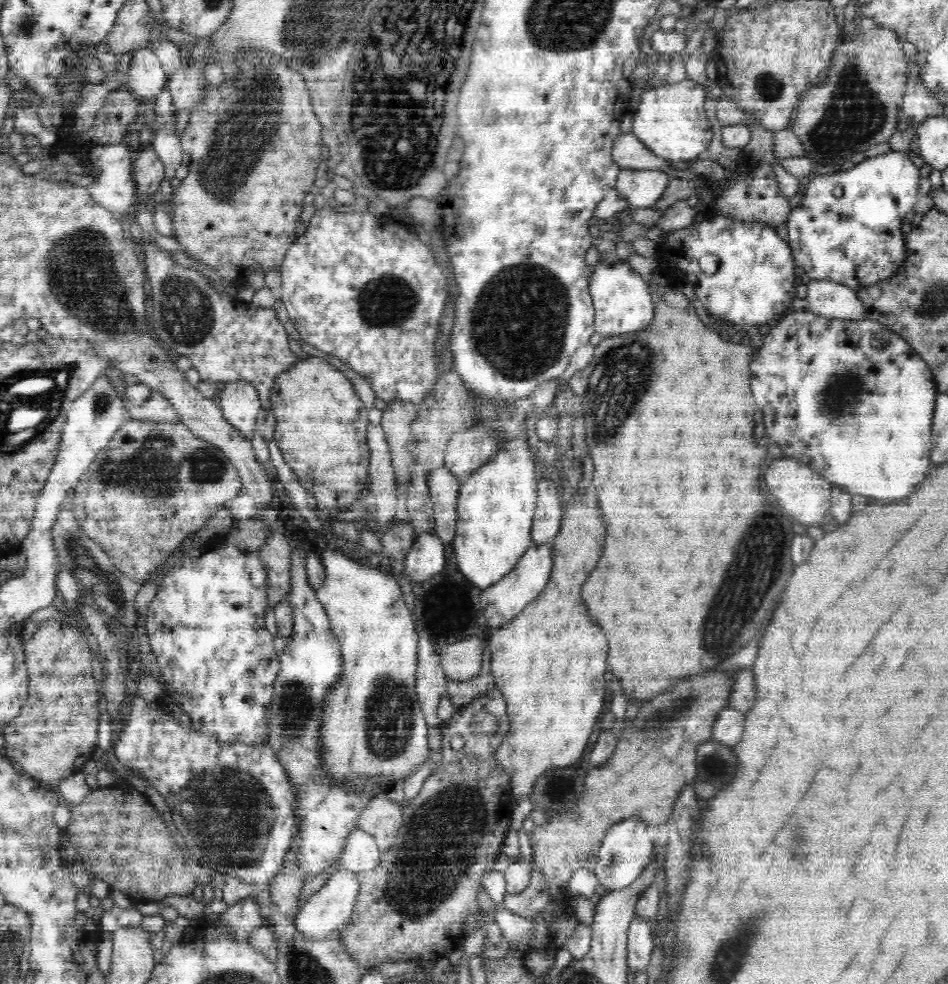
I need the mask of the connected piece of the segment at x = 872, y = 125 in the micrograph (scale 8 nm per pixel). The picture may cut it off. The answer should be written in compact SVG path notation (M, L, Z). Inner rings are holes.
M876 26L867 31L858 31L852 39L842 39L826 73L803 93L797 107L792 130L800 139L807 157L817 162L810 177L831 170L830 162L846 164L848 168L852 168L856 166L856 162L864 162L869 158L866 156L866 150L876 144L889 142L890 136L897 131L898 112L903 110L907 64L902 51L902 40L892 29Z

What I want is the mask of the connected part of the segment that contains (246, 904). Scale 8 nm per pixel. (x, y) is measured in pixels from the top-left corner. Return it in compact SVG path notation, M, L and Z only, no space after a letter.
M251 897L247 900L238 902L228 908L228 911L217 917L215 926L222 928L232 928L231 932L244 936L258 927L266 926L262 910L256 903L256 898Z

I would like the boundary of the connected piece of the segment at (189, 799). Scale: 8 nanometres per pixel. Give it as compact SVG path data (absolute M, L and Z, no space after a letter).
M138 694L132 698L128 719L119 724L114 734L113 749L118 762L136 775L142 774L145 782L160 792L185 846L192 850L202 866L216 870L217 875L211 881L213 890L223 890L228 877L266 886L282 870L285 854L294 844L294 835L298 831L295 783L279 761L274 747L266 742L258 745L218 742L196 729L178 725L178 722L170 721L168 714L162 714L162 710L150 709L148 701Z

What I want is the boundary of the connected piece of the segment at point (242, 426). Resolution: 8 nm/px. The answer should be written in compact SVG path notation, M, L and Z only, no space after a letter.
M248 380L226 384L224 390L220 391L218 403L224 413L224 419L251 439L256 430L258 413L262 408L255 384Z

